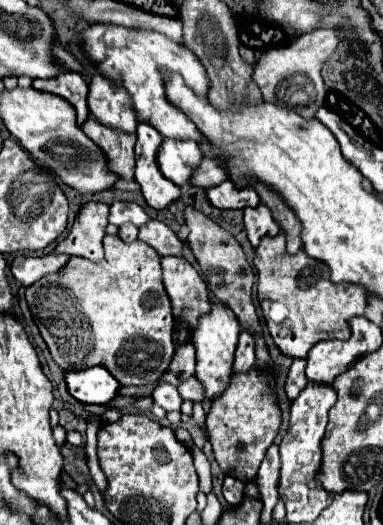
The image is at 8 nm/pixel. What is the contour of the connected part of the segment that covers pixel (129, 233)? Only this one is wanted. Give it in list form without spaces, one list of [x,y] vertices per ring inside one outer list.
[[[121,224],[117,236],[119,236],[123,242],[133,242],[133,240],[137,240],[137,232],[139,232],[139,228],[137,228],[135,224]]]

